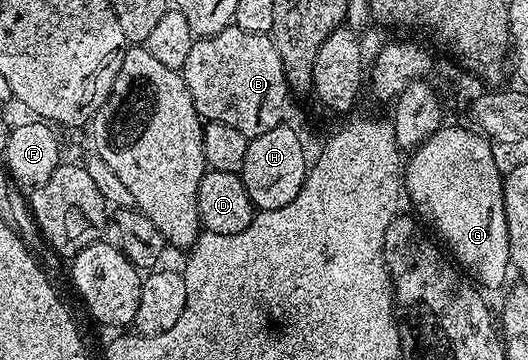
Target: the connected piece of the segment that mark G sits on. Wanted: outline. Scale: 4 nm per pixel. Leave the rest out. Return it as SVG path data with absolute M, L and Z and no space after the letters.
M444 125L434 131L421 146L410 152L408 159L411 160L408 163L406 160L405 163L405 195L415 202L420 215L418 218L438 236L441 243L443 238L442 246L450 252L454 262L460 268L467 267L466 274L480 288L488 289L487 287L501 286L507 279L507 271L512 270L509 229L505 221L505 201L503 200L504 176L501 171L499 175L495 155L491 152L492 144L478 130L470 130Z

